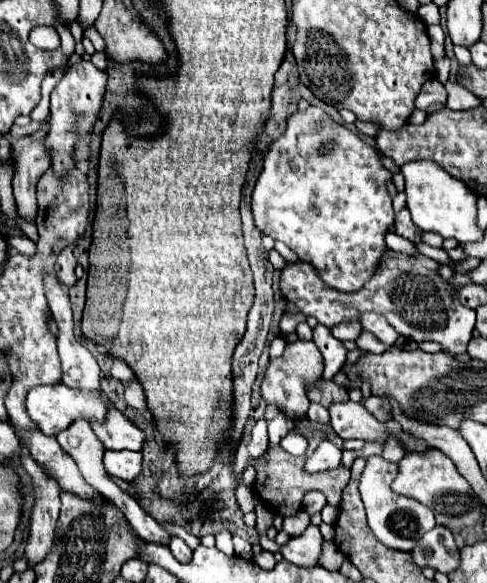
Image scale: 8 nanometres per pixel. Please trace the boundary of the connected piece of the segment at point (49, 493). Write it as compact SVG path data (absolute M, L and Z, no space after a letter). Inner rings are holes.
M20 443L20 463L24 471L32 479L32 493L34 493L34 507L30 515L30 535L26 541L26 557L30 561L30 567L40 563L52 543L54 543L54 525L58 521L58 509L60 509L60 489L58 483L34 461L30 451L26 451L26 445Z

